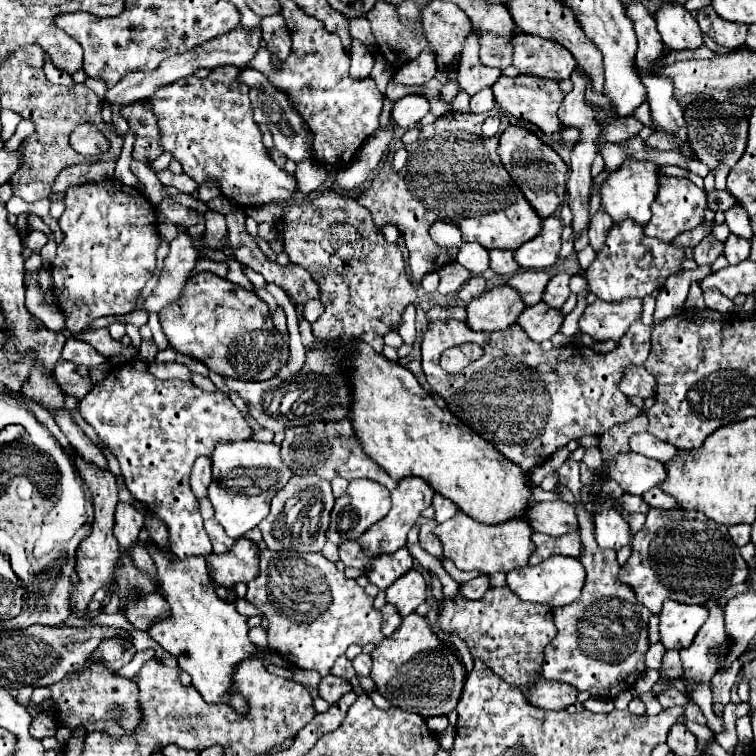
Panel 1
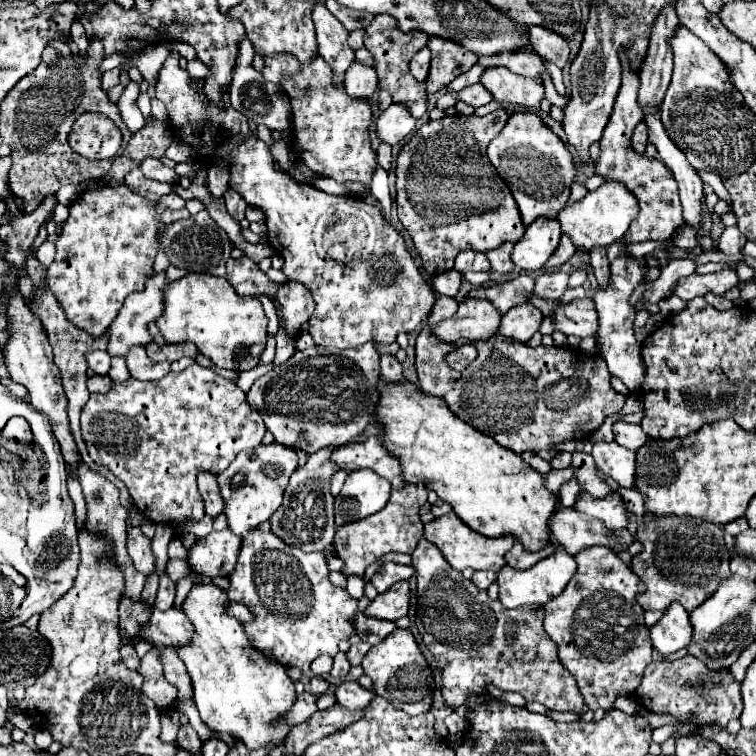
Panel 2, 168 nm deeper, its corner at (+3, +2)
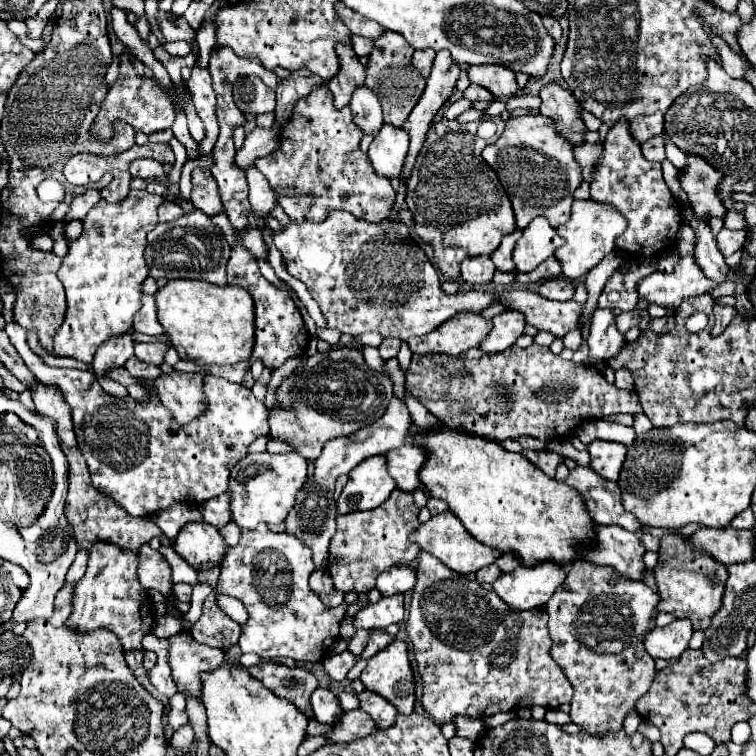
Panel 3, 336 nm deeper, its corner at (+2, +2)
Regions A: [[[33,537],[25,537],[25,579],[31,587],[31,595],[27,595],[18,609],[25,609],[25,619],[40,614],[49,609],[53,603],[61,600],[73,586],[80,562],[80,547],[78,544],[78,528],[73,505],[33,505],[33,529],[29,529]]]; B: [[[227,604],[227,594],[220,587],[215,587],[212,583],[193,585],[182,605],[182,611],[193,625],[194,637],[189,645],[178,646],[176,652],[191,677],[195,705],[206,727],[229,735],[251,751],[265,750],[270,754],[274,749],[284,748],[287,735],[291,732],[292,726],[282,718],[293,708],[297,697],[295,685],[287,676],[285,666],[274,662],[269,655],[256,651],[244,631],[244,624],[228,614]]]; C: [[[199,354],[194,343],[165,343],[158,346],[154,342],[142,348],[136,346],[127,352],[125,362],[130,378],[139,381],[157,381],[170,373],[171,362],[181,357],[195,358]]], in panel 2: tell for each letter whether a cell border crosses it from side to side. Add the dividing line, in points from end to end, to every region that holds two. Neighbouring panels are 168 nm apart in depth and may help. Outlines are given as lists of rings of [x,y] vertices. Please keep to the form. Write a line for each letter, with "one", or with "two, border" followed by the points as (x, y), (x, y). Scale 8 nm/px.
A: one
B: one
C: two, border (144, 347), (146, 355), (151, 360), (168, 360), (170, 362)

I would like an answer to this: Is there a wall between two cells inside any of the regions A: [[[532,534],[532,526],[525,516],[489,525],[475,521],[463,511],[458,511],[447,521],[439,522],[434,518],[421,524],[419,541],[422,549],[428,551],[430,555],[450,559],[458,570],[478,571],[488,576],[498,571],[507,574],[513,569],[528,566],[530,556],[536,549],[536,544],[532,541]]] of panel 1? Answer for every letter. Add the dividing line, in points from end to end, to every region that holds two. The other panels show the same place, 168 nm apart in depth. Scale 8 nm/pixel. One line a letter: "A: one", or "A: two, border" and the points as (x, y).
A: two, border (439, 522), (433, 528), (433, 533), (441, 543), (442, 557)

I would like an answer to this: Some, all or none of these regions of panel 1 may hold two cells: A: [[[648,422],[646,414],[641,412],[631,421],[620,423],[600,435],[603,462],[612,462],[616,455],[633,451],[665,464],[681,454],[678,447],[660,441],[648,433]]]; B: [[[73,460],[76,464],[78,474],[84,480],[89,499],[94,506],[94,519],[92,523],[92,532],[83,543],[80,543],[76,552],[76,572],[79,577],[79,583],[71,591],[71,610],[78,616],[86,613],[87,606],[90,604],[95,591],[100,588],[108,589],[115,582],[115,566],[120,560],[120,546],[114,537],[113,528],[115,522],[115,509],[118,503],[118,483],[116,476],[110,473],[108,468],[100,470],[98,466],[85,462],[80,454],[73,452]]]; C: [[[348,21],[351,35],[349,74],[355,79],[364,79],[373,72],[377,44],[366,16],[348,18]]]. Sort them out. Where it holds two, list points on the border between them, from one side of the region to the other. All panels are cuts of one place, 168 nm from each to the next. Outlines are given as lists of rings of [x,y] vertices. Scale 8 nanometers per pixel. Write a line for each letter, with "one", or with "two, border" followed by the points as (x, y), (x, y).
A: two, border (646, 430), (636, 432), (628, 440), (631, 450)
B: one
C: two, border (351, 38), (358, 38), (373, 53)

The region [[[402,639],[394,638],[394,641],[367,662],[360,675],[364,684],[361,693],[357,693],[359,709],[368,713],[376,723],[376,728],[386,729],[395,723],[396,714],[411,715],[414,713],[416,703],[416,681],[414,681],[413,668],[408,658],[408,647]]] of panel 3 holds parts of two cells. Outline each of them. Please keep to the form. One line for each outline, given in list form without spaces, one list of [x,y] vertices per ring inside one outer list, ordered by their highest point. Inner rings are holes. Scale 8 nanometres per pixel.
[[[394,638],[390,645],[378,651],[367,661],[368,665],[360,675],[364,689],[377,693],[379,697],[384,697],[401,715],[414,713],[414,704],[416,703],[416,681],[414,681],[413,668],[408,658],[408,647],[406,645],[407,643],[402,639]]]
[[[363,689],[361,693],[357,693],[357,698],[359,709],[368,713],[370,718],[376,723],[376,728],[386,729],[394,725],[398,711],[384,697],[379,697],[377,693]]]

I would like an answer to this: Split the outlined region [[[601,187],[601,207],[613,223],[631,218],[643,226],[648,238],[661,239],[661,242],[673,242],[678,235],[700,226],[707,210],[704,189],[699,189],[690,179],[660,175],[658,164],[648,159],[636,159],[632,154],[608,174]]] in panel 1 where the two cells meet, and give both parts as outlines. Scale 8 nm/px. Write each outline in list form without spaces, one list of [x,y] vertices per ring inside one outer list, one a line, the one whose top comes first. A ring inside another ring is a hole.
[[[632,154],[626,156],[622,165],[611,171],[601,184],[601,207],[605,209],[605,214],[608,214],[613,223],[621,223],[631,218],[639,226],[647,224],[652,216],[651,206],[653,199],[656,199],[659,177],[661,175],[658,164],[654,161],[636,159]]]
[[[661,175],[659,177],[659,188],[657,188],[656,199],[653,199],[651,206],[652,216],[649,222],[643,225],[644,234],[650,239],[661,239],[661,242],[673,242],[675,237],[695,229],[702,224],[704,212],[707,210],[707,198],[704,189],[699,189],[690,179],[675,176]]]

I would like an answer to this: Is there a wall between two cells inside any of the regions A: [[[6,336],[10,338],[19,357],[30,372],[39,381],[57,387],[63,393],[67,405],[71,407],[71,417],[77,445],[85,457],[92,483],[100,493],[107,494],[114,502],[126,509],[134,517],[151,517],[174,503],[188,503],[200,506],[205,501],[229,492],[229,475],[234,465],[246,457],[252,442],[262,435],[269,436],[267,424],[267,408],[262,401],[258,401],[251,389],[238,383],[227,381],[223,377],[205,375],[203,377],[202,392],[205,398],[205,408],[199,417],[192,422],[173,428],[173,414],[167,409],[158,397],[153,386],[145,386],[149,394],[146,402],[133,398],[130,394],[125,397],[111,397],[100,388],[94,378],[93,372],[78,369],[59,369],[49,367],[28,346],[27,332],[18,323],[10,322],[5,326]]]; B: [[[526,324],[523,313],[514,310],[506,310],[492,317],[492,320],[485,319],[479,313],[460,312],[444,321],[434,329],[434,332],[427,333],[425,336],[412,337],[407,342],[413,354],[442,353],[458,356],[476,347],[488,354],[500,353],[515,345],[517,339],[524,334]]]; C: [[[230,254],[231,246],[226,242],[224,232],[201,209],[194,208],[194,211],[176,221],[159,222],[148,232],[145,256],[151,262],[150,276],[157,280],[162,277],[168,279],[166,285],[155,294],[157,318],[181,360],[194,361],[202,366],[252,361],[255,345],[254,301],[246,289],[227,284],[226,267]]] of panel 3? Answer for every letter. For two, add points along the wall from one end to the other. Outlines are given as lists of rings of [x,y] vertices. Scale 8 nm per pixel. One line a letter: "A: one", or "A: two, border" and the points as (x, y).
A: one
B: two, border (492, 320), (489, 332), (479, 346)
C: two, border (168, 280), (176, 278), (201, 279), (220, 285), (227, 284)

